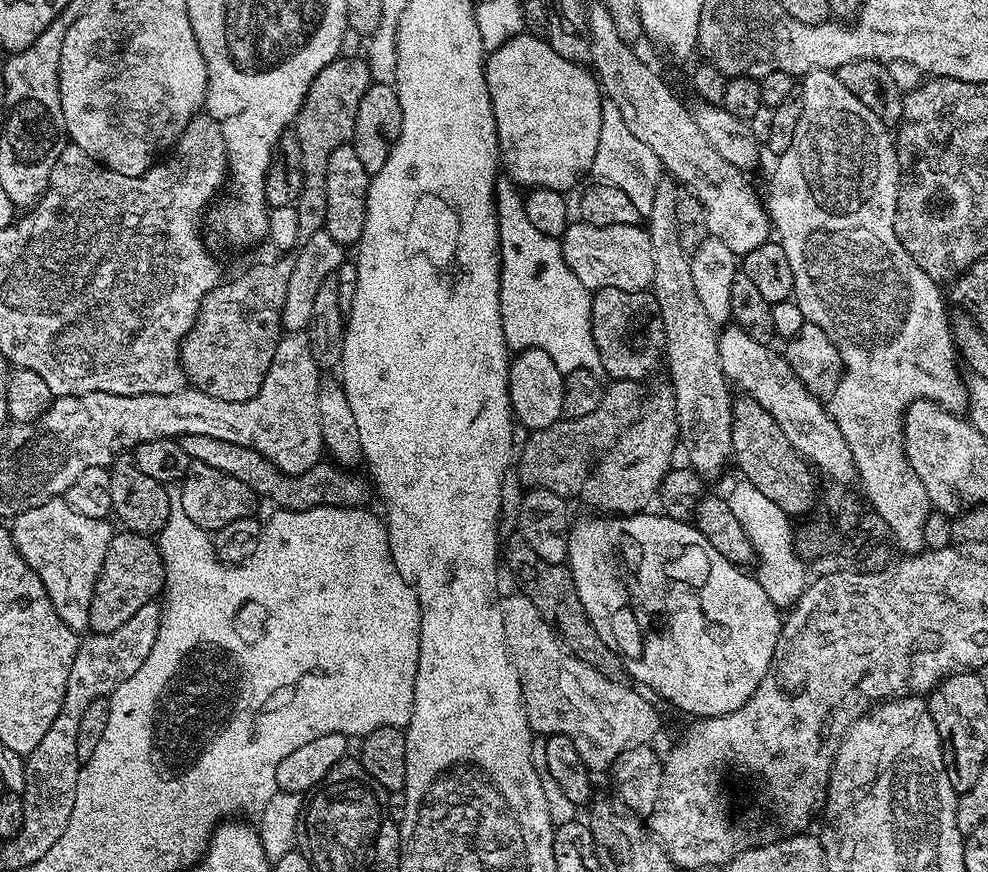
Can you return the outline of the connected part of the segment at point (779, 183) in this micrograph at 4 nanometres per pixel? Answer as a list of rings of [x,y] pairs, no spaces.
[[[815,68],[802,78],[798,95],[802,102],[802,114],[798,118],[798,126],[794,130],[794,142],[775,161],[776,169],[772,172],[772,185],[766,195],[766,207],[773,229],[780,231],[778,242],[782,250],[786,250],[786,258],[790,258],[790,270],[794,270],[794,286],[792,296],[795,299],[798,310],[802,310],[807,323],[818,326],[830,338],[830,342],[836,344],[838,354],[843,364],[843,376],[838,382],[834,394],[826,400],[828,413],[834,418],[838,430],[842,430],[842,438],[846,438],[846,446],[850,446],[850,454],[854,454],[854,466],[856,467],[856,480],[864,487],[863,495],[868,495],[867,503],[872,503],[871,511],[890,526],[892,537],[896,539],[897,549],[904,554],[919,554],[925,551],[923,531],[929,513],[933,511],[930,498],[926,494],[926,486],[914,472],[906,454],[904,453],[904,411],[916,400],[929,400],[935,404],[941,404],[948,412],[963,413],[968,407],[968,385],[965,377],[960,377],[961,365],[958,363],[958,353],[952,342],[952,326],[950,312],[944,309],[946,296],[940,293],[941,285],[932,279],[914,258],[898,242],[898,234],[894,230],[894,214],[898,206],[898,190],[901,182],[901,169],[896,157],[896,145],[893,133],[876,117],[874,110],[866,110],[846,86],[838,79],[835,71],[827,68]]]

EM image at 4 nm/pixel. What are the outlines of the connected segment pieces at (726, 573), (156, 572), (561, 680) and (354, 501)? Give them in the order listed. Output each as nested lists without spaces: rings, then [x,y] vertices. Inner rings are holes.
[[[645,510],[635,516],[619,514],[595,514],[584,516],[571,525],[568,533],[568,559],[566,567],[572,573],[574,586],[578,590],[578,598],[602,642],[610,646],[622,658],[629,677],[637,685],[643,686],[653,697],[661,696],[668,704],[673,704],[680,712],[689,712],[692,718],[707,718],[709,716],[729,716],[738,706],[742,706],[758,690],[762,678],[766,678],[766,670],[772,665],[774,650],[778,646],[782,612],[770,602],[770,594],[762,590],[759,579],[755,575],[747,576],[743,567],[731,564],[691,523],[682,520],[671,520],[670,517],[657,514],[651,516],[651,511]]]
[[[120,530],[113,535],[102,562],[102,570],[96,579],[94,594],[90,602],[89,629],[93,633],[113,632],[122,622],[134,618],[142,606],[153,603],[156,595],[166,588],[164,579],[164,558],[157,541],[137,532]]]
[[[505,595],[500,601],[502,626],[506,630],[508,653],[512,655],[512,661],[518,670],[524,695],[524,709],[533,733],[543,734],[545,737],[570,738],[570,742],[574,742],[574,747],[578,749],[578,754],[582,754],[582,762],[586,762],[590,770],[604,767],[607,769],[615,765],[616,759],[626,750],[639,744],[652,744],[655,741],[656,731],[660,728],[660,716],[656,713],[655,706],[651,704],[653,701],[643,691],[628,684],[610,682],[610,678],[602,678],[602,674],[598,674],[594,666],[586,666],[586,662],[572,655],[561,644],[555,628],[546,622],[546,618],[542,618],[542,614],[538,614],[538,606],[534,606],[534,602],[530,602],[528,596],[515,595]]]
[[[186,434],[179,437],[182,450],[193,462],[214,466],[214,470],[222,470],[222,474],[230,474],[230,478],[238,478],[238,482],[246,482],[257,497],[273,500],[277,509],[286,512],[310,510],[319,504],[329,504],[335,508],[362,508],[374,496],[374,485],[367,475],[359,476],[356,470],[337,466],[332,462],[315,464],[297,476],[286,476],[274,462],[270,462],[253,448],[238,446],[234,442],[222,442],[218,438],[206,438],[204,434]]]

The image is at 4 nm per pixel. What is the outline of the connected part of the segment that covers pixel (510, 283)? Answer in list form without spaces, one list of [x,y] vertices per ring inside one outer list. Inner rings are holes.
[[[507,178],[496,181],[496,221],[500,239],[500,313],[502,330],[513,353],[525,352],[527,348],[546,350],[554,358],[554,366],[562,373],[585,368],[596,372],[600,368],[600,355],[596,339],[592,333],[592,292],[582,282],[570,266],[566,266],[560,253],[560,240],[554,236],[542,234],[526,218],[526,206],[521,189]]]

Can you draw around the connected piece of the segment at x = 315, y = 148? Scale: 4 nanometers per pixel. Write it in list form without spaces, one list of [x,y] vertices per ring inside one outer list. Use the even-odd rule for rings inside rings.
[[[344,59],[331,60],[318,74],[318,78],[310,82],[310,90],[294,121],[298,146],[302,146],[302,170],[304,171],[302,190],[298,194],[294,207],[298,214],[298,226],[305,237],[324,227],[326,162],[333,150],[351,141],[354,118],[358,114],[358,102],[362,102],[362,94],[366,94],[366,90],[374,82],[367,59]]]

